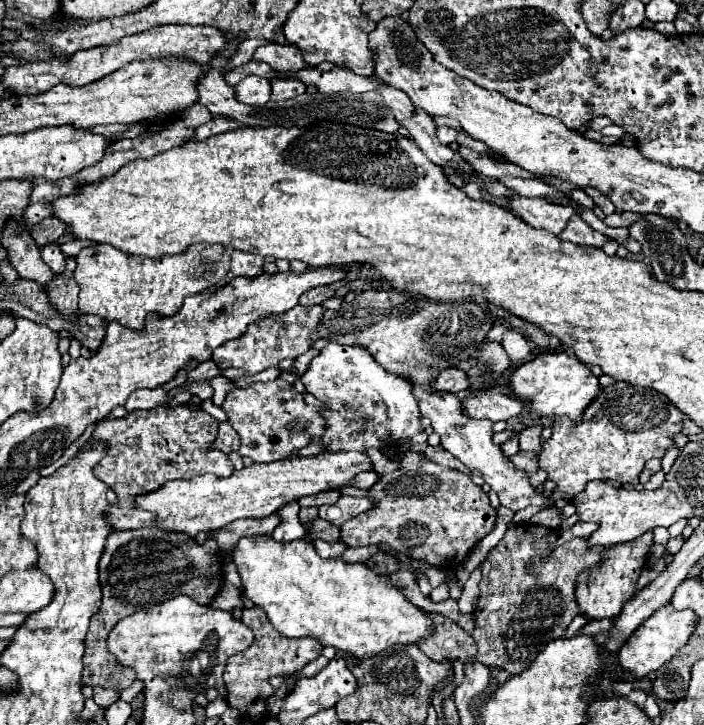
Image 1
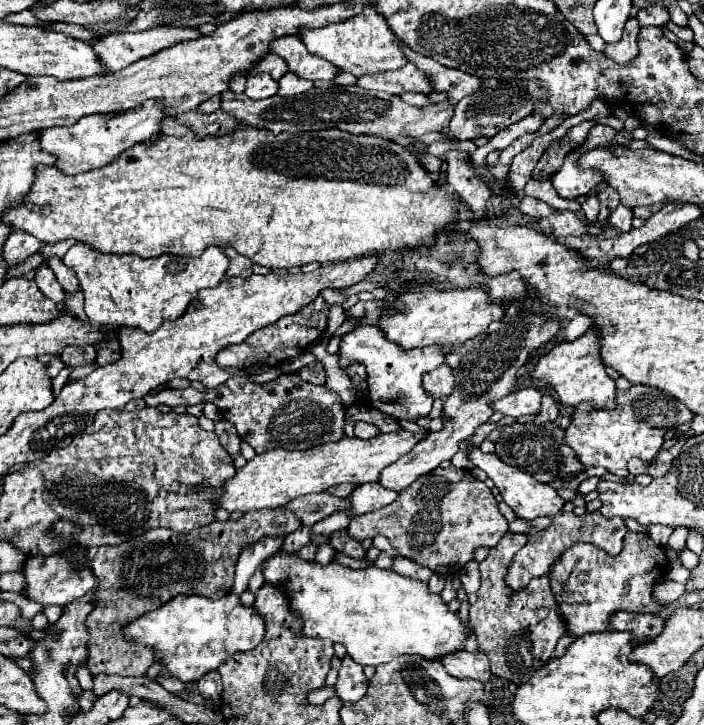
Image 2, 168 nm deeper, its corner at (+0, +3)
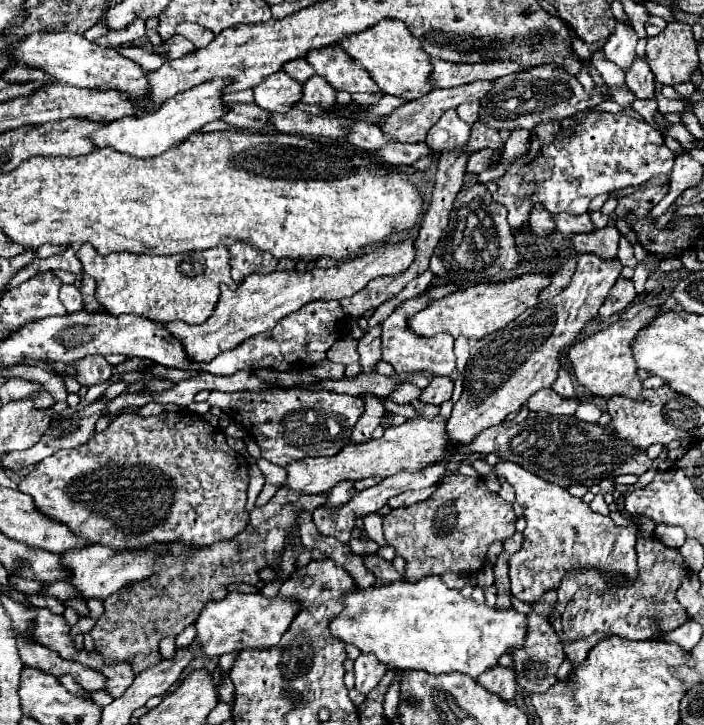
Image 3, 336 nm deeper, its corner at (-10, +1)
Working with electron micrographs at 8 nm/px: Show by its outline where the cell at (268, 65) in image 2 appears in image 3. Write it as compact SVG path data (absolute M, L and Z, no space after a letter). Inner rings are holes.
M303 59L303 61L291 61L291 63L287 63L287 65L283 65L283 71L287 71L287 73L291 73L291 77L295 77L297 81L307 81L313 73L315 73L315 69Z

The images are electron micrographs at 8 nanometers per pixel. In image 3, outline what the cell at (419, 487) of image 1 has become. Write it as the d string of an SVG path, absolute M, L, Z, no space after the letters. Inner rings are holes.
M449 475L429 499L393 509L383 521L383 531L387 545L405 559L405 579L415 583L429 575L477 573L489 545L515 533L515 519L513 505L489 491L483 477Z

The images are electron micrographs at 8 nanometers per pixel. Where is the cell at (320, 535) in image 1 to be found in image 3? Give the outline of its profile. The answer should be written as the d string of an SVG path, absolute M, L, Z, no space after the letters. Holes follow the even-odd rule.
M365 555L363 561L365 561L367 569L369 569L371 573L375 573L375 577L377 577L381 583L387 583L387 585L389 585L389 583L395 583L395 581L403 581L403 575L399 575L389 561L385 561L385 559L377 557L377 555Z

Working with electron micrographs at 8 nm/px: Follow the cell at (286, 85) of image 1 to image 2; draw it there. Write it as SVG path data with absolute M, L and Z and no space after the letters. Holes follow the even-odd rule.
M289 71L287 75L283 75L279 79L279 91L277 91L277 95L291 97L291 95L299 95L299 93L309 91L311 87L313 87L313 81L305 81L299 75L295 75L295 73Z

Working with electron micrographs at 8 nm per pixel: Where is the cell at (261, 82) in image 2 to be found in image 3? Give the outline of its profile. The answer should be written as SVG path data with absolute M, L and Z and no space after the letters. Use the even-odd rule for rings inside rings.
M285 71L265 77L253 91L255 103L271 113L287 113L303 97L303 85Z

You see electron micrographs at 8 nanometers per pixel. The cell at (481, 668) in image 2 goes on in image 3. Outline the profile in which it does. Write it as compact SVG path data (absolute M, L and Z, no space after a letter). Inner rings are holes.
M497 665L495 669L489 669L487 673L479 675L477 683L481 687L485 687L489 693L499 695L505 701L513 701L513 697L515 697L515 687L517 687L515 673L511 669L501 667L501 665Z

